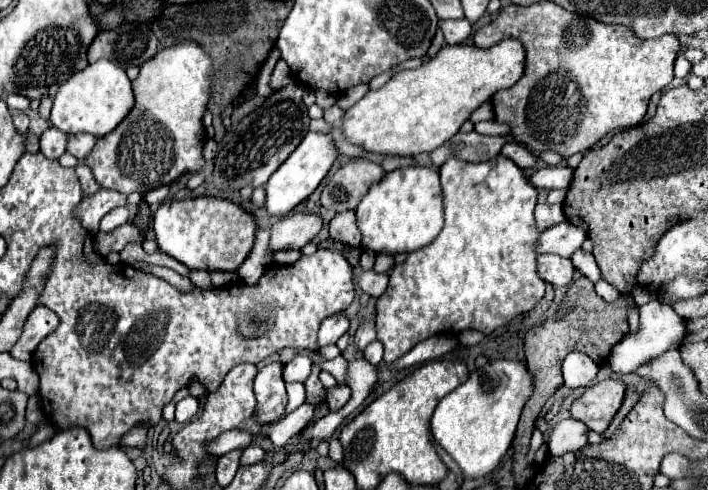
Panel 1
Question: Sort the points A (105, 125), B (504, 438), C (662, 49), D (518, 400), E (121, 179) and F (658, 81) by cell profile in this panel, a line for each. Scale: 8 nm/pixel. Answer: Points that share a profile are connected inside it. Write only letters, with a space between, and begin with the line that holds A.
A
B D
C F
E

